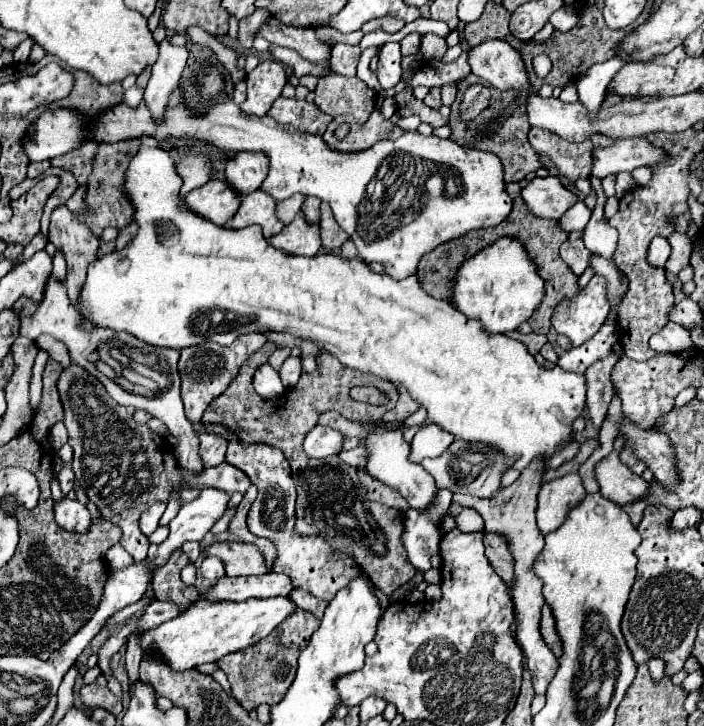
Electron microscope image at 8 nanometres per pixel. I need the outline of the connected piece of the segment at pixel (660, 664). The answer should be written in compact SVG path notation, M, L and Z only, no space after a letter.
M650 659L648 663L648 669L650 669L650 675L652 675L652 679L658 683L660 679L664 679L666 677L666 673L664 673L664 669L666 669L666 663L662 661L662 659Z

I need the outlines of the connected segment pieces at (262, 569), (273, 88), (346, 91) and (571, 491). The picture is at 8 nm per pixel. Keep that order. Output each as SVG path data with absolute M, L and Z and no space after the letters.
M224 541L224 543L208 545L204 551L206 555L214 555L224 563L228 577L268 573L264 557L256 545L240 543L240 541Z
M262 61L254 71L246 75L246 83L248 83L248 97L240 107L250 115L262 117L280 97L286 85L286 73L280 63Z
M334 71L326 73L328 75L318 77L314 103L332 117L352 115L358 125L364 125L374 111L376 91L372 91L358 77L342 77Z
M564 475L548 485L544 485L538 493L538 527L546 535L558 527L570 505L578 503L586 495L582 481L578 475Z

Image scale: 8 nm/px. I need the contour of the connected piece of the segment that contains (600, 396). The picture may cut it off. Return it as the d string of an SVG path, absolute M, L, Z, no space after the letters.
M610 355L606 359L600 359L596 363L592 363L586 369L586 383L588 383L588 393L586 393L586 407L590 413L590 419L594 423L596 429L602 427L604 419L606 419L606 411L614 393L612 381L610 381L610 371L614 367L614 363L618 361L618 355Z

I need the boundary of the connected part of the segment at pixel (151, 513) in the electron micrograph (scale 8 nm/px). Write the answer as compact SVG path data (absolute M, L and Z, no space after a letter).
M156 501L154 505L150 505L150 507L142 513L142 517L140 517L140 529L142 529L144 535L150 537L150 535L156 531L164 509L166 509L166 503L164 503L164 501Z

